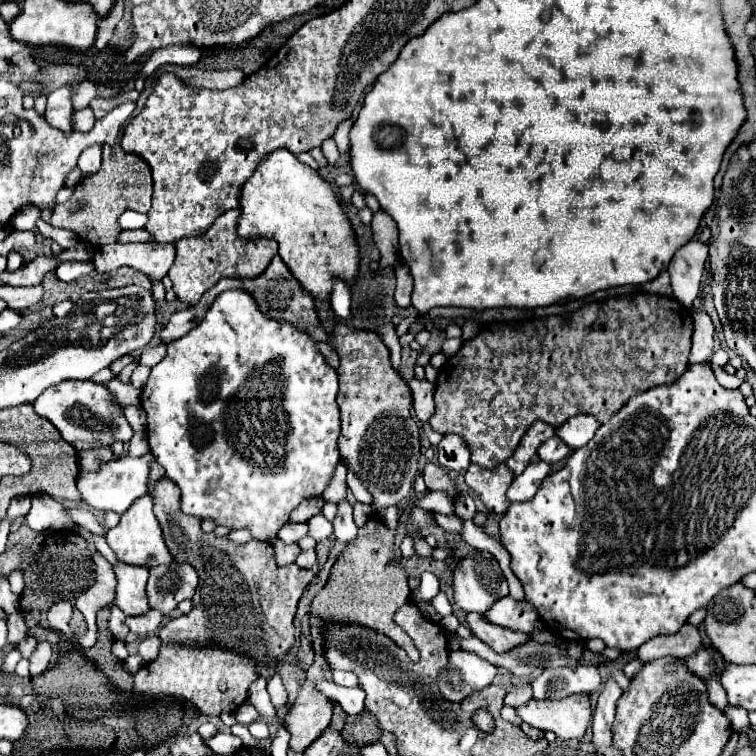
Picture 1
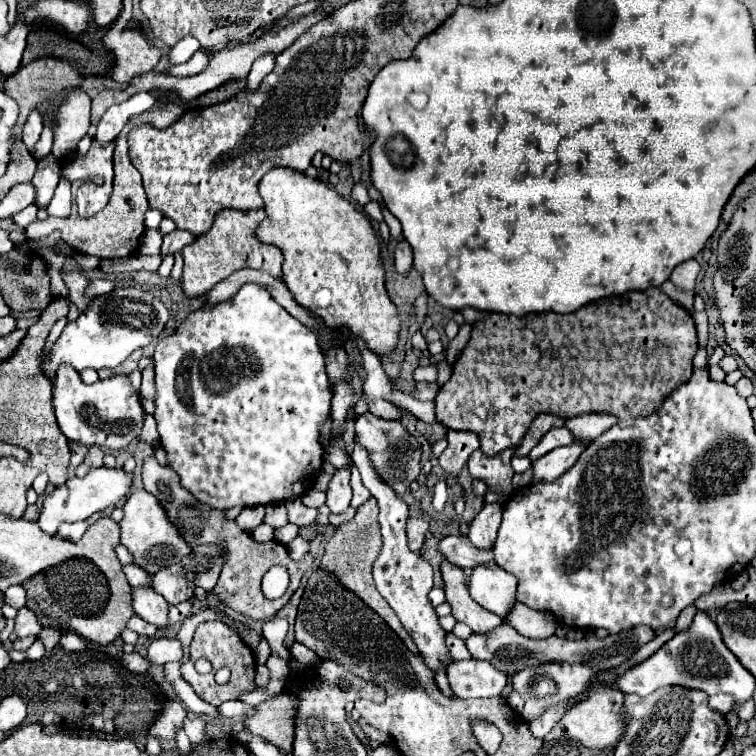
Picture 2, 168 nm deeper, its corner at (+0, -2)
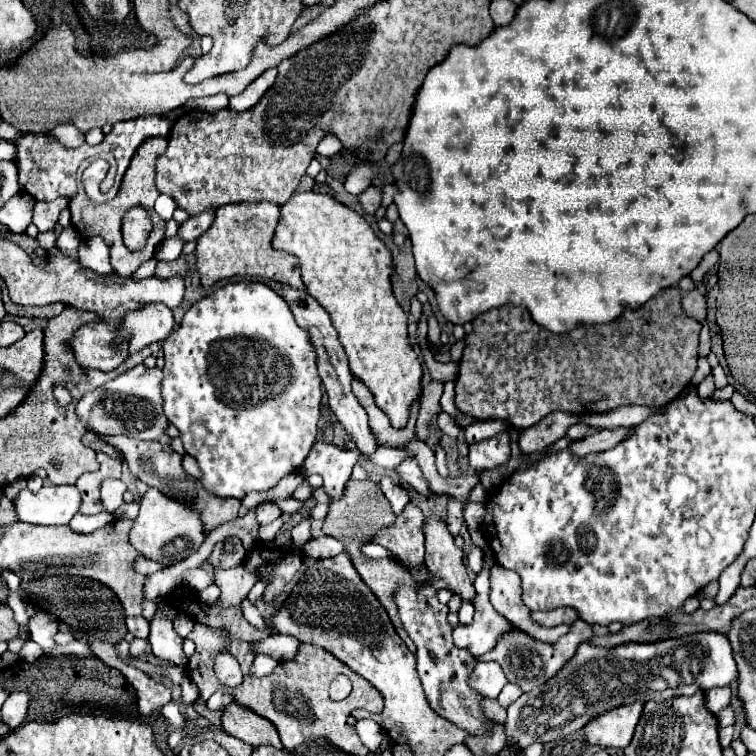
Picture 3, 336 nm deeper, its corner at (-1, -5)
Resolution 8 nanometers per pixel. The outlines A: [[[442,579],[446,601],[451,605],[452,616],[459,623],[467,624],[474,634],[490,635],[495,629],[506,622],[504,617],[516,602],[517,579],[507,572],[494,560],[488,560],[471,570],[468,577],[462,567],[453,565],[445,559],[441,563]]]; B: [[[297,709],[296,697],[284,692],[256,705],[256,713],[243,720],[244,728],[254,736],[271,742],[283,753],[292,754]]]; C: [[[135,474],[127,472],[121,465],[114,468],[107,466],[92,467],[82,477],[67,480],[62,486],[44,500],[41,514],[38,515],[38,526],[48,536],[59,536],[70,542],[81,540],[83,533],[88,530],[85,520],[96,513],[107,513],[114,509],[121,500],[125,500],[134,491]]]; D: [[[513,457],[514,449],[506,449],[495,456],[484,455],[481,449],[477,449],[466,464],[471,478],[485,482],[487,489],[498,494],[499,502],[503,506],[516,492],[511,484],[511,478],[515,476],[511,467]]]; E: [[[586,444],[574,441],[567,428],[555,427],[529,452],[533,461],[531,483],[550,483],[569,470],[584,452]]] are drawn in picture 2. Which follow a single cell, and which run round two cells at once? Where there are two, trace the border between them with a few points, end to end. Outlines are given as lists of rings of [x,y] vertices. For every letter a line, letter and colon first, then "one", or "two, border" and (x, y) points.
A: two, border (468, 577), (465, 583), (470, 597), (488, 611), (503, 617)
B: one
C: two, border (84, 521), (63, 521), (56, 530), (57, 534)
D: one
E: two, border (573, 440), (568, 445), (556, 447), (533, 461)

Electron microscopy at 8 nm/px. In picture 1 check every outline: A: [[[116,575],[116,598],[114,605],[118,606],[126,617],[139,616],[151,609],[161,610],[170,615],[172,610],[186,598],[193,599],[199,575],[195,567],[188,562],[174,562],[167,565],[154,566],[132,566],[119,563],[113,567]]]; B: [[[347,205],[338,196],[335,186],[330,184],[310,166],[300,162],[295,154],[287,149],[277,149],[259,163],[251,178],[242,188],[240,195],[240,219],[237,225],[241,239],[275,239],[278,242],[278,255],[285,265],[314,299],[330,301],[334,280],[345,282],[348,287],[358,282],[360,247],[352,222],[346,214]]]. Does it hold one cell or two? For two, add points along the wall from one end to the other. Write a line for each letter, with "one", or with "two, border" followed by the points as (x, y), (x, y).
A: two, border (150, 568), (145, 590), (146, 600), (151, 608)
B: one

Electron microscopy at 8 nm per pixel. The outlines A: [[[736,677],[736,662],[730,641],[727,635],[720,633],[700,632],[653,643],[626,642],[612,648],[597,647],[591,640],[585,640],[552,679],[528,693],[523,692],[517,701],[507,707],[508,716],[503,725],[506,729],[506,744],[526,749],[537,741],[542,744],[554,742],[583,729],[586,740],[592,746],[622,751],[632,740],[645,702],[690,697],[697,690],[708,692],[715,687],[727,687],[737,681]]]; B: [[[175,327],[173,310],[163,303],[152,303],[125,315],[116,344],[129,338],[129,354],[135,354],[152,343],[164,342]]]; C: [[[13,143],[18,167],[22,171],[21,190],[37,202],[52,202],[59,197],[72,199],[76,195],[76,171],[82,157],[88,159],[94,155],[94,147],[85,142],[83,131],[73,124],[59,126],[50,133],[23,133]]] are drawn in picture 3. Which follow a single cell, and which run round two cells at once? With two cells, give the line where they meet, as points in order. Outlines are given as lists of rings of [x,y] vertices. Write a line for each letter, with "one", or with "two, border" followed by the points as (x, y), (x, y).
A: two, border (644, 702), (638, 700), (606, 710), (595, 716), (583, 728)
B: one
C: two, border (50, 133), (68, 147), (77, 147), (84, 143)

